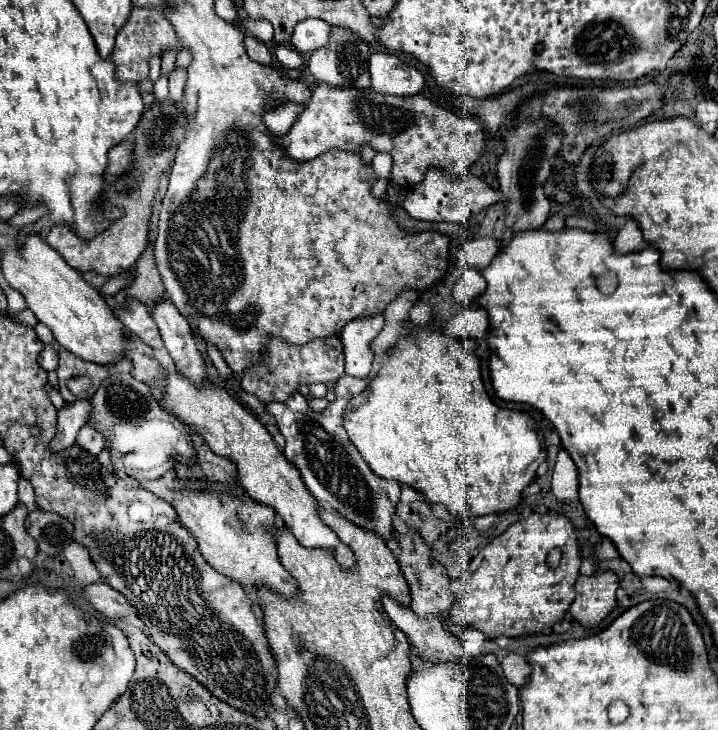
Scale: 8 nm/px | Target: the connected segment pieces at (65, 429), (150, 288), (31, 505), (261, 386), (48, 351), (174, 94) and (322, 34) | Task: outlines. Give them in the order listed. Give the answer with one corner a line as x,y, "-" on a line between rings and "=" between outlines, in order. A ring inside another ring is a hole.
80,399
76,403
60,409
58,411
58,431
50,443
50,451
60,453
60,451
72,447
80,427
86,423
88,415
90,415
90,401
86,401
86,399
=
150,227
150,235
148,235
148,247
144,249
144,253
140,255
140,259
136,261
136,279
132,283
132,287
128,291
120,291
118,295
132,295
134,299
138,299
140,303
144,303
146,307
152,307
152,303
160,301
164,297
164,283
160,277
160,271
156,267
156,259
154,259
154,239
152,239
152,229
=
24,477
18,481
18,497
20,497
20,503
24,503
24,505
28,507
28,511
34,511
34,509
36,509
32,485
30,485
=
338,335
328,339
312,339
310,343
304,345
288,345
282,339
268,339
268,353
264,355
264,363
260,367
244,371
240,385
266,405
272,401
288,399
292,391
296,391
300,385
338,381
342,375
344,375
344,351
=
46,345
46,349
40,353
40,359
38,359
40,367
44,367
44,371
54,371
58,367
58,353
=
174,69
168,81
170,81
170,95
168,95
168,99
170,99
172,103
180,105
180,103
182,103
186,83
186,71
=
304,19
294,27
290,43
298,53
312,53
318,47
328,45
328,35
330,35
330,25
326,21

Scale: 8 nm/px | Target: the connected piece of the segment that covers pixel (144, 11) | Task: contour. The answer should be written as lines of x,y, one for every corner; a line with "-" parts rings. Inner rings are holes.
134,7
128,23
120,29
118,37
116,37
116,47
112,51
112,61
114,61
114,71
116,71
116,79
118,81
128,81
128,83
140,83
148,77
150,71
150,59
152,57
162,57
166,51
180,51
182,43
176,37
176,31
170,23
170,19
166,17
166,13
162,13
162,9
150,9
150,7

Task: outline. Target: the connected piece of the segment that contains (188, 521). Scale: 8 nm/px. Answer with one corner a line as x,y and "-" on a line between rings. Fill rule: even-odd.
176,493
172,505
180,517
180,523
196,537
204,559
216,567
222,575
232,577
240,585
248,585
254,591
260,587
270,589
282,597
294,597
298,585
292,575
282,567
276,553
276,519
274,511
256,501
244,503
240,497
226,493

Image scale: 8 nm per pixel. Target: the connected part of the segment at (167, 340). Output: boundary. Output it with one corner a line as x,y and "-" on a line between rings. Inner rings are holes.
168,299
152,307
152,317
160,329
164,347
170,353
178,373
182,373
196,387
200,387
208,379
208,373
204,359
196,349
196,341
192,337
188,321
178,313
178,309

